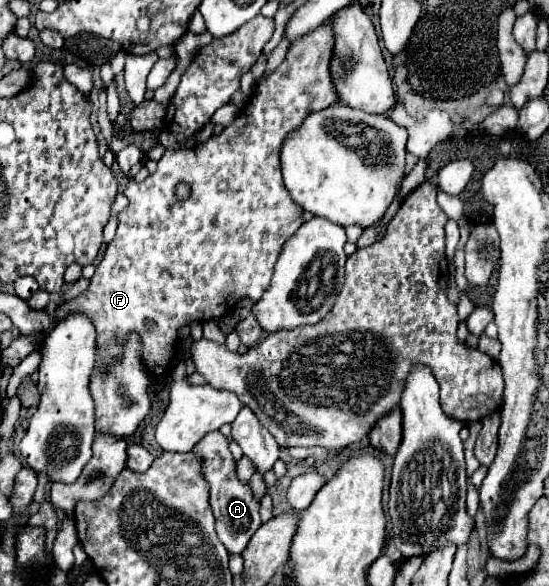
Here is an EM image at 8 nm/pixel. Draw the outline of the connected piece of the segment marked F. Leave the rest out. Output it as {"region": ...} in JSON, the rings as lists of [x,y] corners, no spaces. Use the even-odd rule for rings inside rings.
{"region":[[[325,21],[315,33],[297,39],[289,47],[285,61],[275,73],[259,81],[255,95],[245,105],[245,111],[239,113],[229,127],[193,149],[167,149],[157,163],[157,171],[151,173],[143,183],[129,179],[123,191],[129,199],[129,205],[119,213],[117,235],[107,245],[105,255],[91,277],[89,289],[61,305],[57,311],[57,319],[65,317],[69,311],[83,311],[89,315],[97,329],[97,367],[101,371],[121,355],[121,341],[125,335],[129,331],[137,331],[143,343],[143,361],[149,369],[151,381],[155,381],[169,369],[179,327],[187,325],[187,321],[219,319],[243,297],[255,301],[261,299],[269,287],[285,241],[303,223],[301,207],[291,201],[283,185],[279,149],[285,135],[299,127],[309,113],[321,111],[337,101],[337,93],[329,77],[331,49],[333,29],[331,21]],[[177,183],[187,183],[191,187],[189,199],[177,201]],[[145,319],[155,323],[151,331],[145,329]]]}

